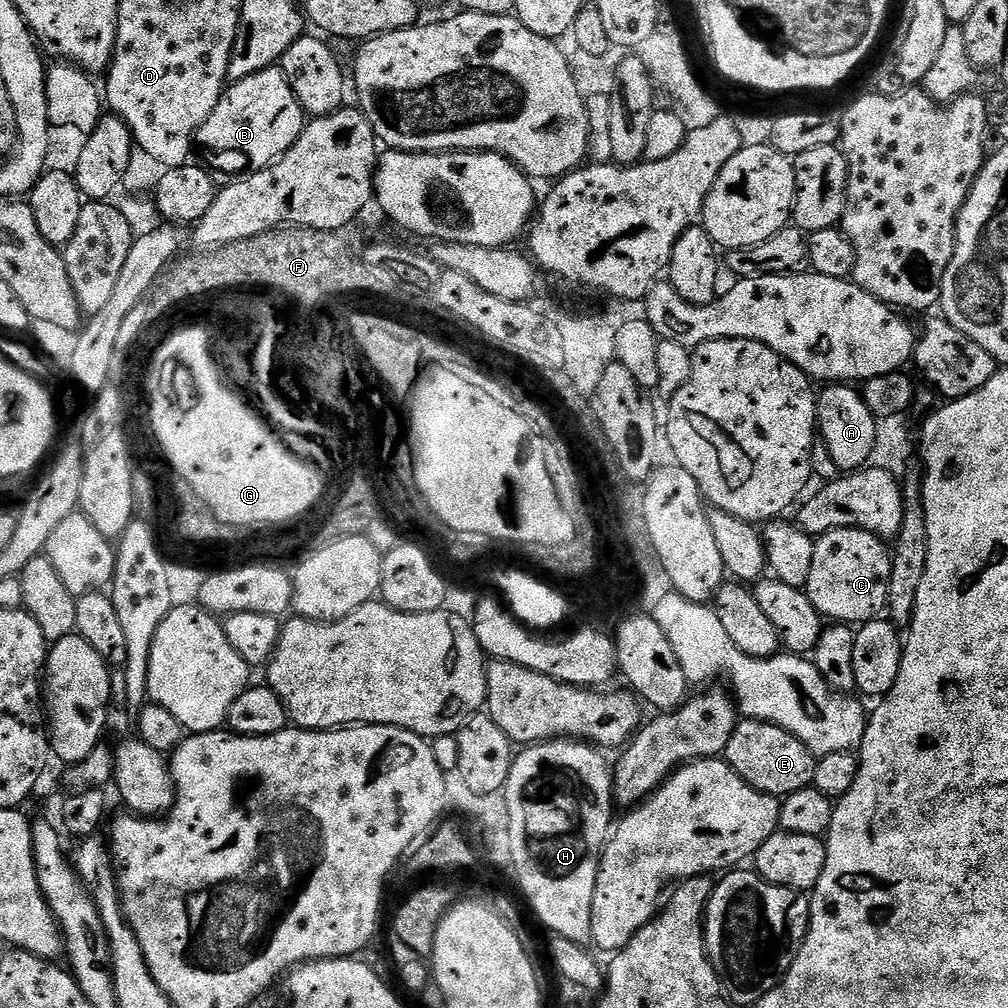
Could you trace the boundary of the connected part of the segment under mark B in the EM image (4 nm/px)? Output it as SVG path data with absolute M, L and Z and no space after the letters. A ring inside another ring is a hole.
M273 66L229 83L194 140L205 148L204 156L213 169L221 168L228 178L240 178L276 163L299 138L305 123L304 107L290 90L286 74Z

